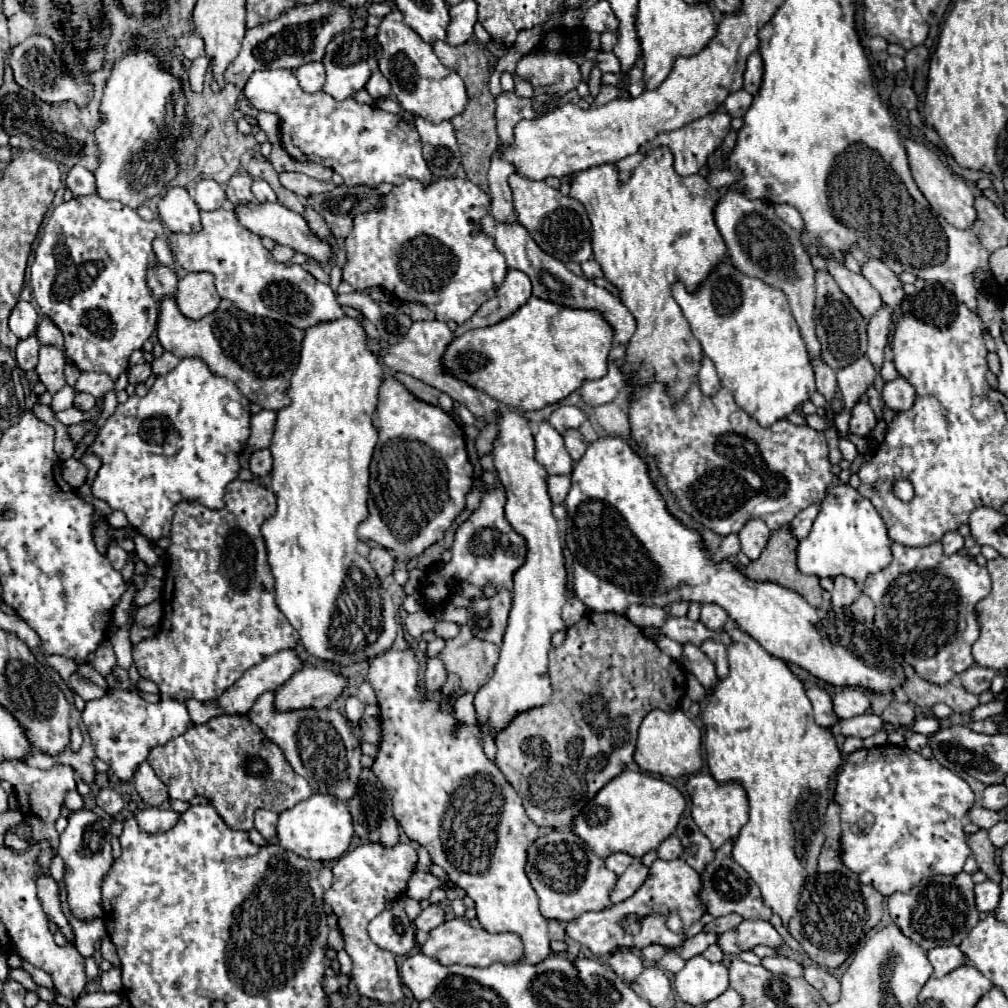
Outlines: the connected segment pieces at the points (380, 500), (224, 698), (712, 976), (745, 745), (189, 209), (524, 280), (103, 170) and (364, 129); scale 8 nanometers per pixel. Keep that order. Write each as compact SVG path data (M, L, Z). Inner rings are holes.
M385 378L379 390L379 406L373 414L373 426L379 430L379 444L375 446L371 462L369 518L359 524L357 536L369 546L387 548L395 560L409 562L435 542L443 540L445 530L465 510L465 494L473 484L473 466L467 458L461 426L439 406L417 400L397 378Z
M283 650L283 652L277 652L273 656L267 656L261 664L249 668L241 680L237 680L231 688L227 688L217 700L213 702L197 702L197 700L187 700L187 710L189 710L189 716L191 716L191 722L193 724L203 724L207 720L211 720L213 716L219 716L219 714L245 714L253 702L267 690L277 690L281 688L295 672L299 672L301 668L305 666L305 660L299 658L299 654L295 650Z
M703 956L691 958L675 976L675 990L689 1004L707 1004L729 988L727 966L713 964Z
M737 626L727 630L729 638L731 638L731 644L727 646L727 656L729 656L729 674L725 678L721 678L715 688L711 690L711 694L707 696L707 704L705 704L705 710L703 710L703 724L705 724L705 752L707 752L707 764L709 764L709 770L711 770L711 776L717 780L717 782L729 782L729 780L739 780L743 784L743 788L747 790L747 798L749 798L749 822L741 828L737 840L735 840L735 846L733 846L733 860L743 866L747 870L747 874L751 876L751 880L759 886L761 890L761 896L763 896L763 902L781 916L783 924L787 926L789 918L795 916L797 912L797 902L799 902L799 896L801 896L801 890L805 886L805 880L807 876L811 876L817 868L817 856L821 852L821 846L825 842L825 810L827 810L827 804L831 802L831 780L835 778L839 766L841 766L841 752L839 752L839 746L837 746L837 740L835 736L831 736L831 730L823 728L823 726L817 726L813 716L811 716L811 700L807 700L807 692L805 692L805 686L803 682L789 670L789 666L767 654L751 636L747 636L743 630L739 630Z
M169 188L165 196L161 196L157 212L165 228L171 232L197 232L201 228L199 208L185 188Z
M509 270L503 286L497 290L495 298L487 300L485 304L479 306L479 310L457 330L453 332L455 336L461 336L463 332L471 328L483 328L483 326L493 326L513 312L517 312L527 300L531 298L531 280L525 272L519 270Z
M133 52L115 64L101 100L103 122L95 130L101 150L95 170L99 196L111 196L109 200L137 208L175 178L177 164L171 158L171 144L183 128L183 106L179 80L163 70L151 52Z
M291 70L255 72L245 84L243 92L253 108L279 116L281 144L291 158L327 166L341 174L347 186L377 186L381 182L399 186L407 178L417 178L425 184L433 180L427 162L421 156L415 126L403 120L399 114L383 112L379 108L361 104L355 98L337 102L325 92L307 94L299 88Z

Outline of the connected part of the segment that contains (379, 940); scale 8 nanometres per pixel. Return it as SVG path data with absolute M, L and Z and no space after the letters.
M405 894L393 902L391 910L375 916L367 928L371 940L395 956L407 956L415 948L415 926L407 918L403 904Z

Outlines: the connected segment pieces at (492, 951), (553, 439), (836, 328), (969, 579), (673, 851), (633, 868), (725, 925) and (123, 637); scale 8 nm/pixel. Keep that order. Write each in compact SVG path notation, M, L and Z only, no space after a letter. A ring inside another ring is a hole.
M453 918L429 932L429 940L421 946L421 952L441 964L465 964L465 966L489 966L493 962L519 962L523 958L523 942L519 934L501 932L491 934L483 928L471 928L465 918Z
M543 420L539 432L535 434L535 456L545 466L549 474L569 474L573 470L573 460L565 450L563 436Z
M825 270L815 272L815 328L821 342L821 358L825 364L829 364L833 370L845 368L857 358L861 358L867 352L867 332L865 332L865 318L857 312L857 308L847 300L847 296L839 290L833 276Z
M941 542L921 548L893 544L893 562L885 570L867 576L863 592L867 592L877 606L875 626L879 628L879 634L893 646L897 654L903 656L909 666L915 668L923 680L931 680L933 684L949 684L955 674L963 674L973 666L975 660L971 656L971 646L979 638L975 606L991 592L991 580L987 568L979 566L971 556L945 556Z
M671 834L671 836L669 836L665 842L661 842L661 846L657 848L657 854L659 854L659 858L663 858L663 860L675 860L675 858L681 856L681 852L683 852L683 848L681 848L679 838L677 838L675 834Z
M633 860L633 864L623 872L615 884L615 890L611 892L611 902L623 902L629 896L633 896L645 878L649 876L649 866L645 866L641 860Z
M729 914L729 916L723 916L723 918L717 918L715 922L707 924L705 930L707 932L715 932L715 934L723 934L723 932L729 932L729 930L735 930L739 924L743 922L741 916L735 916L735 914Z
M123 626L123 628L117 628L117 632L109 638L113 648L115 648L115 654L117 654L117 666L119 668L129 668L133 658L131 658L131 650L133 650L133 644L129 640L129 626Z

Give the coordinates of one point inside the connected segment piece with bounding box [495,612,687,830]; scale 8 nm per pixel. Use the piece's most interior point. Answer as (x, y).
(607, 676)

